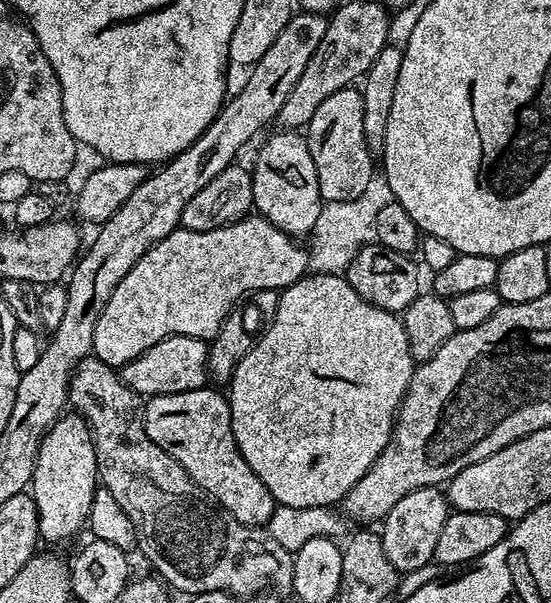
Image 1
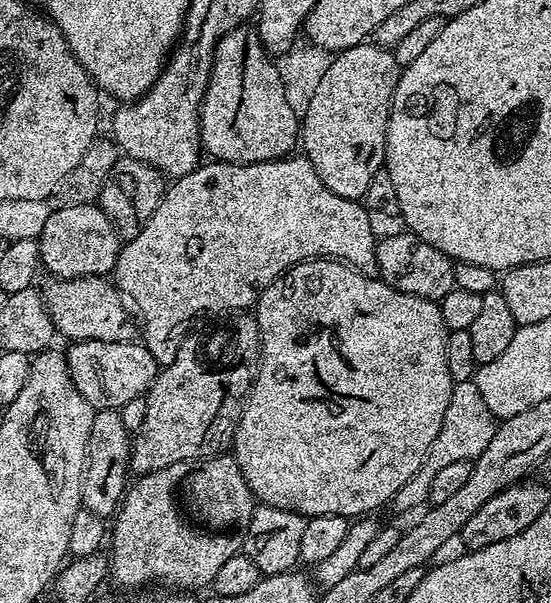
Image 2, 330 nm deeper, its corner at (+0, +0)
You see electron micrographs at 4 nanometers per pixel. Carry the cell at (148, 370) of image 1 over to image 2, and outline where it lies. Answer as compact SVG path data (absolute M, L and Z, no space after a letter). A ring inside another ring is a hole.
M78 340L67 349L68 369L78 394L97 410L119 409L126 402L144 396L149 386L156 381L158 365L150 350L140 342L102 342L101 340Z

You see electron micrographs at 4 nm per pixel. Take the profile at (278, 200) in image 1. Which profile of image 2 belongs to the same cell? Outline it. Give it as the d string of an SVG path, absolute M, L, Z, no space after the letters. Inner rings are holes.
M241 26L227 32L221 40L216 42L216 51L212 53L212 73L208 89L204 95L204 100L200 104L200 143L203 151L208 152L213 161L226 164L257 164L258 162L270 162L271 160L281 160L284 156L293 155L297 151L298 141L300 140L300 130L302 120L295 110L290 108L286 102L286 90L283 89L282 78L279 77L279 70L276 69L277 61L264 48L264 43L260 41L260 35L257 34L255 27Z

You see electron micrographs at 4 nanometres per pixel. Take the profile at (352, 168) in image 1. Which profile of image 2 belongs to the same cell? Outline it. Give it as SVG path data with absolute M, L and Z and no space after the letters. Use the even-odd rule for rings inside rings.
M375 42L337 52L302 113L303 155L322 178L326 190L334 190L338 198L363 201L374 174L384 166L388 115L401 71L395 51L379 48Z

